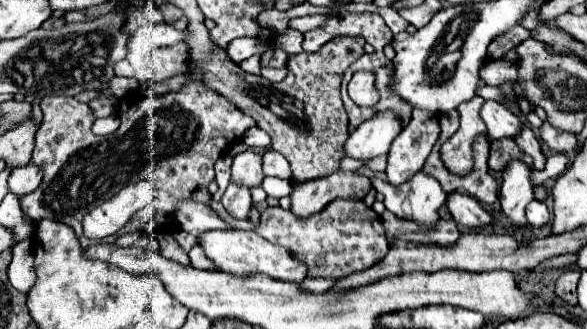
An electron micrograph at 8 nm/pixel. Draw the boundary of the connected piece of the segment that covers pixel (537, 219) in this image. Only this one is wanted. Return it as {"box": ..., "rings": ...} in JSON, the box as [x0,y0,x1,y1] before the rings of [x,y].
{"box":[526,201,550,227],"rings":[[[530,201],[528,209],[526,209],[526,219],[532,227],[544,227],[550,221],[550,211],[548,211],[546,203]]]}

